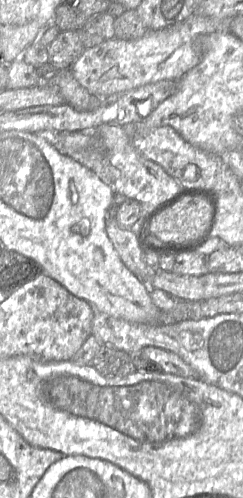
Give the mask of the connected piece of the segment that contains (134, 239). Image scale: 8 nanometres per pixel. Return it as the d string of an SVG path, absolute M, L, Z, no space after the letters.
M114 207L107 214L106 232L127 269L145 284L150 284L155 272L151 271L144 261L145 246L137 236L136 229L124 229L118 225Z

